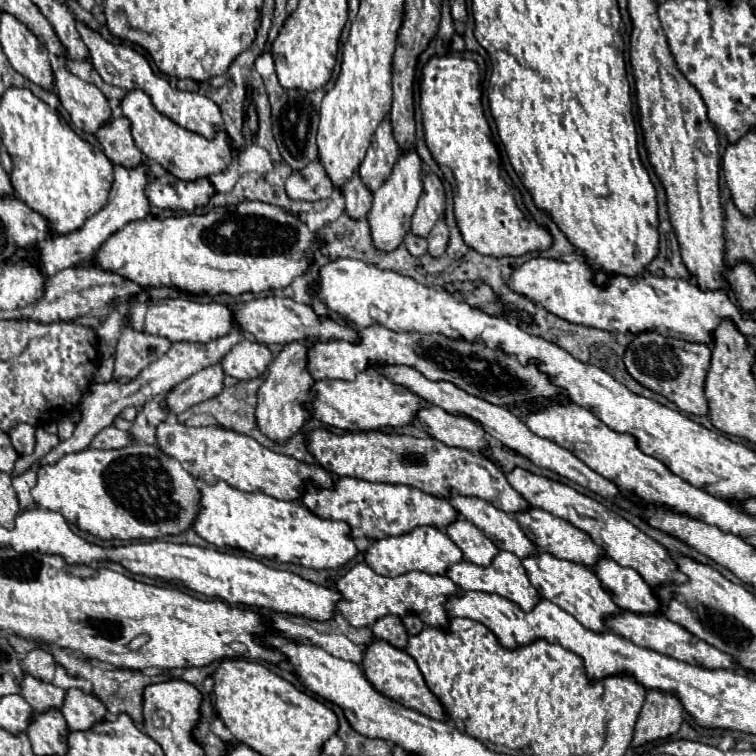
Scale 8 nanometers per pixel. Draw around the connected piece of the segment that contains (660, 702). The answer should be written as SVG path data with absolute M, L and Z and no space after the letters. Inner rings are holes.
M652 689L646 695L646 703L638 717L632 743L644 745L656 739L666 739L680 729L682 721L684 721L684 707L676 697L676 693Z

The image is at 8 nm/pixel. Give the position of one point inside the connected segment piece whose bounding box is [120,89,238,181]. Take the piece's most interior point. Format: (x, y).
(187, 155)

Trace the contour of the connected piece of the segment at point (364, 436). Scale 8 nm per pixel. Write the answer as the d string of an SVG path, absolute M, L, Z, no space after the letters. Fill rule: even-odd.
M314 429L306 435L306 447L320 463L320 467L336 477L346 475L364 481L402 483L436 497L448 497L450 489L456 489L460 495L486 499L506 513L528 509L528 501L510 487L504 473L492 461L468 449L448 447L434 437L418 439L384 431L346 431L336 435L328 429Z

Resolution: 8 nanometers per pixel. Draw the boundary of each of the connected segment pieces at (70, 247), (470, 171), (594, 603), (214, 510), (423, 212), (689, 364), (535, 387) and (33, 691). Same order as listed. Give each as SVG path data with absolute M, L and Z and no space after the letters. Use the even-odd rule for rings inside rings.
M142 161L140 165L128 169L124 165L116 165L114 167L114 183L112 183L112 191L108 195L108 205L96 213L94 217L90 217L82 229L78 229L76 233L64 235L64 237L54 237L54 239L46 239L40 241L38 247L38 255L40 255L40 263L44 261L44 271L48 277L54 277L58 271L78 265L82 261L90 261L92 255L102 247L102 243L114 235L116 231L120 231L124 225L128 225L130 221L138 221L138 219L146 219L150 203L144 197L144 187L148 183L148 167L146 161Z
M464 53L434 55L422 69L420 81L420 109L426 145L438 163L443 177L451 183L453 191L454 214L458 229L468 247L482 255L492 257L520 257L530 251L544 251L552 245L552 237L544 227L538 227L528 219L516 205L514 185L508 173L500 167L500 157L490 141L490 127L482 111L482 89L480 89L480 69L474 59Z
M536 551L532 557L524 557L522 565L524 565L526 573L528 573L530 583L540 593L540 597L556 603L558 607L562 607L564 611L574 615L586 629L606 631L604 617L614 615L614 613L620 611L614 605L610 593L602 587L600 579L586 565L566 561L566 559L558 559L558 557L550 555L550 553L540 553L540 551Z
M226 481L200 489L200 509L192 529L216 547L242 549L276 563L296 563L312 569L340 569L356 555L346 523L320 519L300 501L280 501L260 491L244 493Z
M428 173L424 177L424 191L420 195L418 207L412 215L412 233L416 237L426 237L436 225L436 221L444 215L444 205L446 197L442 181L434 173Z
M646 331L636 335L636 339L628 345L624 355L624 365L640 385L648 387L658 395L664 395L680 411L692 415L706 415L708 403L704 397L704 381L710 369L710 359L712 359L712 349L708 345L678 341L654 331Z
M380 325L360 329L360 341L318 341L308 349L308 363L306 369L314 381L320 379L348 379L352 381L358 371L364 371L376 363L396 363L396 365L410 365L418 369L424 377L432 381L450 381L456 387L464 389L470 395L482 397L494 405L506 407L516 401L528 401L534 397L548 397L568 401L558 387L554 387L544 373L536 369L536 363L530 361L528 365L520 365L516 357L506 355L502 351L490 349L482 343L470 343L464 339L448 339L444 335L432 333L396 333L384 329Z
M24 675L24 681L20 685L20 695L26 699L26 703L34 709L34 711L48 711L52 707L60 707L64 701L66 691L52 685L52 683L44 683L32 675Z

